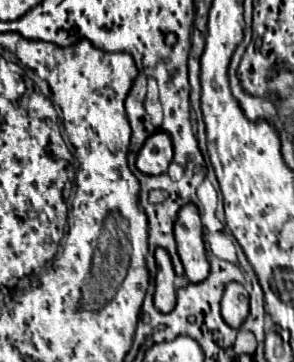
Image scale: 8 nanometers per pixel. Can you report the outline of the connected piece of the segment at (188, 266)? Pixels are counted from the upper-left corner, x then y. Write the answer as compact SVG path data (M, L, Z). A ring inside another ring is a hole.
M196 204L180 208L178 218L174 222L174 236L186 278L190 282L202 282L210 272L210 264L206 258L206 248L202 240L202 220Z

